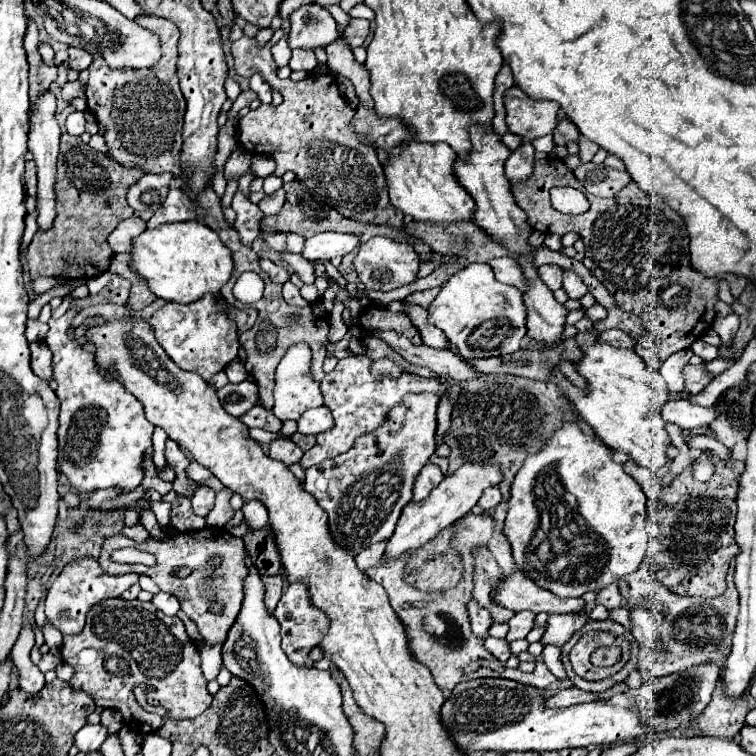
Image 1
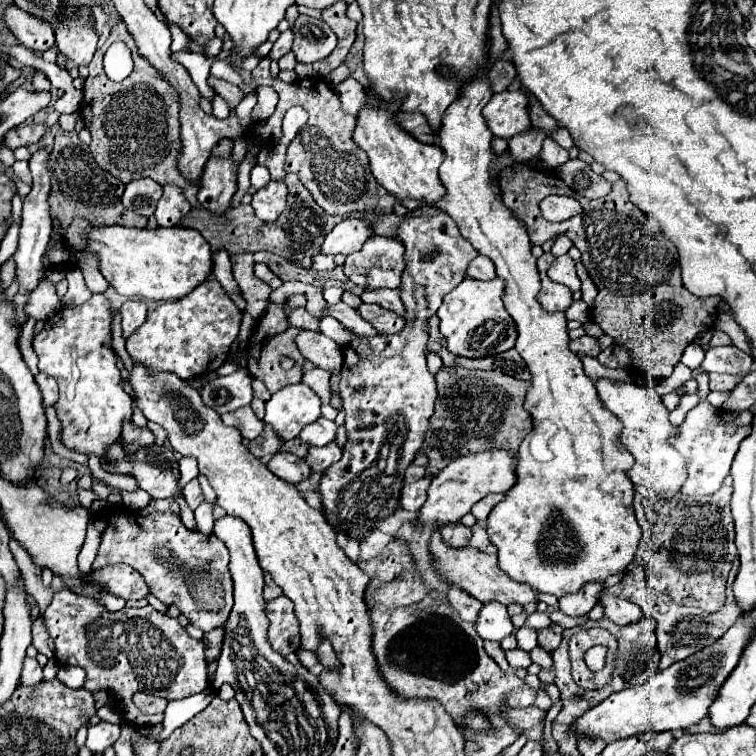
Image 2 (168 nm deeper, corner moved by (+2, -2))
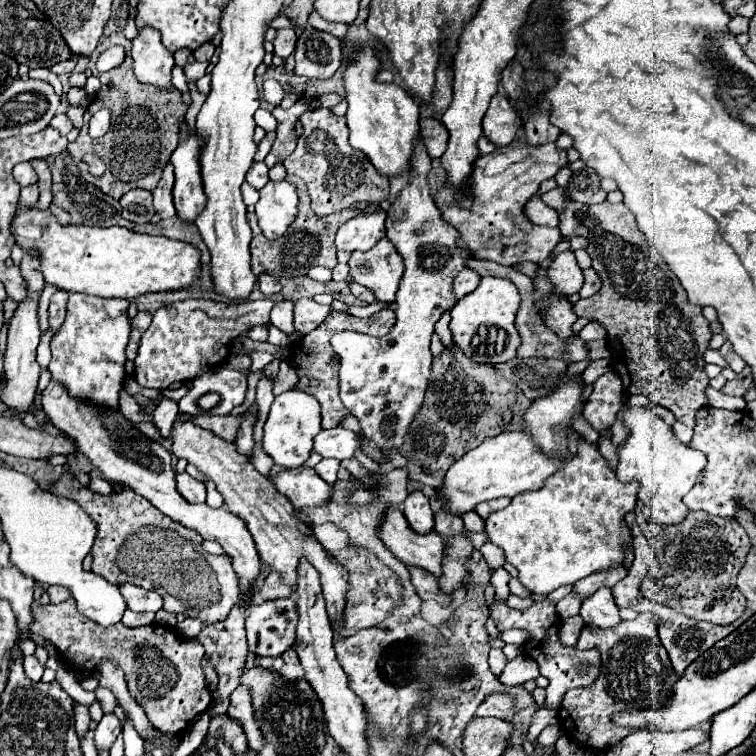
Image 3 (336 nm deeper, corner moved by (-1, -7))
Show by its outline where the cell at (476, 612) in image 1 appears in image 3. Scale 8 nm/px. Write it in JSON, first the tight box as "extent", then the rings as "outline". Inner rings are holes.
{"extent":[408,567,450,607],"outline":[[[408,567],[408,571],[412,577],[412,585],[414,585],[420,599],[434,599],[442,607],[450,605],[450,597],[438,589],[438,581],[432,573],[428,573],[420,567]]]}

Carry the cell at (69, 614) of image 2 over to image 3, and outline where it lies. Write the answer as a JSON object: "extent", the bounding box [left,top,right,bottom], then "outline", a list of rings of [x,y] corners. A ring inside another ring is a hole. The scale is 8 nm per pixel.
{"extent":[32,599,212,733],"outline":[[[68,599],[64,603],[58,605],[42,605],[40,601],[32,603],[32,613],[36,615],[36,623],[32,623],[32,633],[34,635],[42,635],[44,639],[48,639],[52,645],[56,645],[56,649],[64,655],[66,663],[70,665],[70,661],[76,665],[74,669],[82,669],[82,671],[92,671],[100,661],[110,659],[114,663],[118,663],[124,673],[126,673],[126,683],[128,683],[128,691],[130,695],[136,699],[136,703],[146,711],[150,723],[164,733],[184,733],[198,715],[202,715],[210,703],[212,703],[212,693],[206,685],[206,677],[204,677],[204,669],[202,669],[202,657],[204,657],[204,647],[196,641],[182,641],[174,631],[164,629],[164,627],[154,627],[154,625],[146,625],[146,627],[124,627],[122,623],[116,623],[112,627],[102,627],[94,621],[90,621],[88,617],[80,615],[80,611],[76,609],[76,601]]]}

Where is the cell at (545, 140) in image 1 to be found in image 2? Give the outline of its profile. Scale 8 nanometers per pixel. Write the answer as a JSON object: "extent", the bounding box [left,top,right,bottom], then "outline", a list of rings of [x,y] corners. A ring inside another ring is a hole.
{"extent":[539,138,569,168],"outline":[[[545,138],[539,156],[541,156],[543,164],[547,164],[549,168],[559,168],[561,164],[565,164],[569,160],[569,152],[565,148],[561,148],[553,138]]]}

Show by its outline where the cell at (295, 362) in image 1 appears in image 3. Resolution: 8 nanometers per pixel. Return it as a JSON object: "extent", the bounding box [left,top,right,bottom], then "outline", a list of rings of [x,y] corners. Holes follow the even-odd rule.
{"extent":[262,389,322,469],"outline":[[[290,389],[282,395],[278,395],[270,407],[268,419],[264,423],[264,437],[262,437],[262,449],[268,453],[276,465],[284,469],[294,469],[304,465],[304,461],[310,457],[312,441],[322,431],[320,427],[320,405],[318,401],[298,389]]]}

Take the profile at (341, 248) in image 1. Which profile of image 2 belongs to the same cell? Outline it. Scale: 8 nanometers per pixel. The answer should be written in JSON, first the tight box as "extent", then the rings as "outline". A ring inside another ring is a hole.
{"extent":[321,218,371,254],"outline":[[[349,218],[343,220],[341,224],[337,224],[333,228],[333,232],[329,236],[325,236],[325,242],[321,244],[321,252],[323,254],[351,254],[355,250],[361,250],[363,242],[371,236],[371,228],[365,220],[357,220],[357,218]]]}

